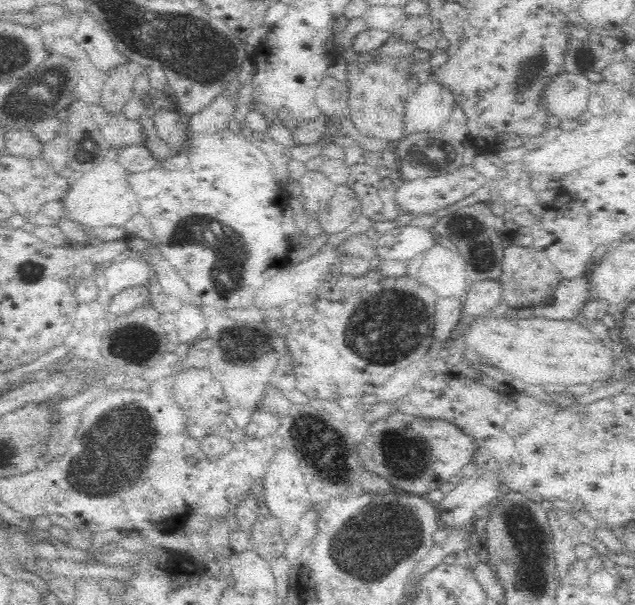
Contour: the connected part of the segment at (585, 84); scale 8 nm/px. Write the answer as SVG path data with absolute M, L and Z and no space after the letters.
M576 74L570 78L558 78L552 81L543 97L545 109L553 109L549 119L555 119L553 125L561 126L570 121L563 121L563 117L585 117L592 85L593 76L590 74Z

